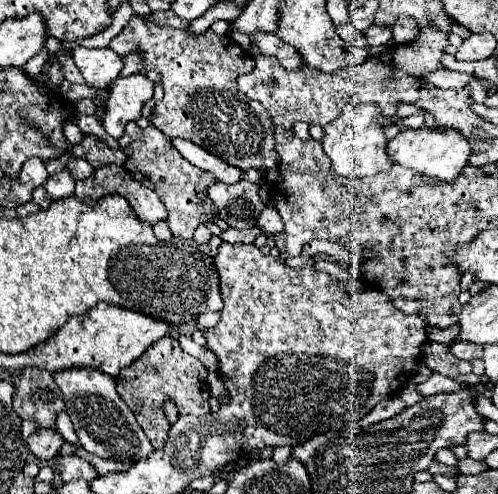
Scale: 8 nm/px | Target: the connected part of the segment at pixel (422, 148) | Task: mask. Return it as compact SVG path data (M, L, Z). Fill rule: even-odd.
M420 128L420 130L404 130L394 140L390 140L388 156L392 162L404 168L410 168L412 172L420 176L430 176L442 182L452 182L460 174L460 170L468 164L470 148L468 148L468 142L456 130L438 132L438 130Z

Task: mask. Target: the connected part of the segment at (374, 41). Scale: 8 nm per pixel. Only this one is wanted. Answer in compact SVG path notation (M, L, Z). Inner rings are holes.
M370 26L366 32L366 40L370 46L380 46L380 42L388 42L392 38L392 28L388 26Z

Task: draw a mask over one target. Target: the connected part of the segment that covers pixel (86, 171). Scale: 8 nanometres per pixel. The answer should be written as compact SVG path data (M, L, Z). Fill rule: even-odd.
M72 158L68 164L66 164L66 170L72 174L74 180L84 180L92 174L92 166L84 160L84 158Z

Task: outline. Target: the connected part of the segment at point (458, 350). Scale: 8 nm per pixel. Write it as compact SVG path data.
M452 342L450 348L452 348L452 354L462 360L472 360L482 356L482 346L476 346L474 342Z

